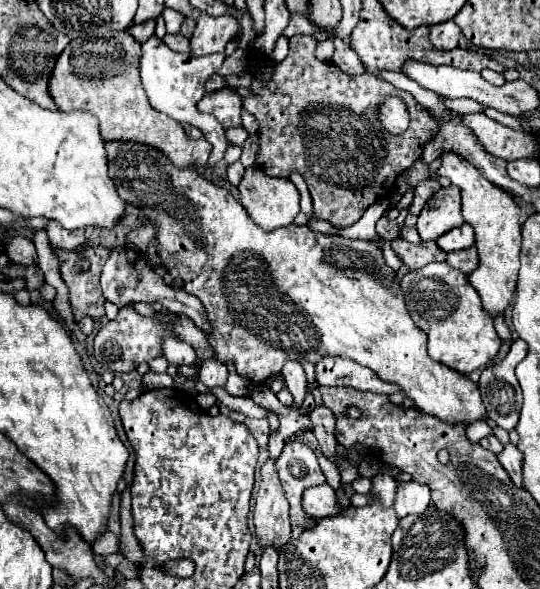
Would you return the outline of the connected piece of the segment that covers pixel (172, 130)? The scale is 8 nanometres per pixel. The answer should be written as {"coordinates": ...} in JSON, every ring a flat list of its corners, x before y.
{"coordinates":[[126,30,110,32,106,36,80,36,74,38,60,54,54,74,50,76,50,94,62,112,92,112,100,120,100,132,106,142,140,142,168,156,174,166,196,166,196,170,204,168,212,150,210,142,188,138,178,122,148,104,138,66,140,42]]}

